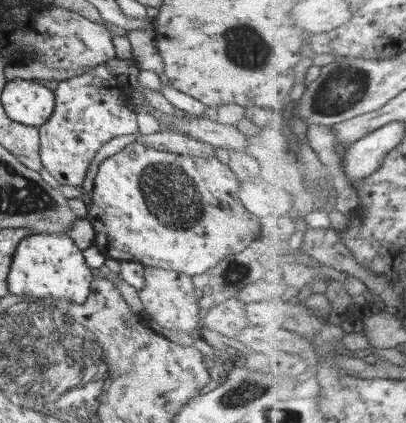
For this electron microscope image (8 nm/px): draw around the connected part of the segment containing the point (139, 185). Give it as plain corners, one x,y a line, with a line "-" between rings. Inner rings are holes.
129,143
117,153
107,157
97,166
95,173
93,191
91,192
91,201
89,204
89,212
85,218
91,220
94,231
94,244
101,255
110,257
111,259
139,261
143,266
155,266
161,269
178,271
187,276
199,275
207,272
218,261
233,253
239,253
250,244
257,244
261,236
260,215
249,212
246,208
244,192
245,189
239,191
239,185
243,185
237,176
227,164
217,159
216,156
187,156
174,154
165,151
155,150
151,147
145,147
141,143

